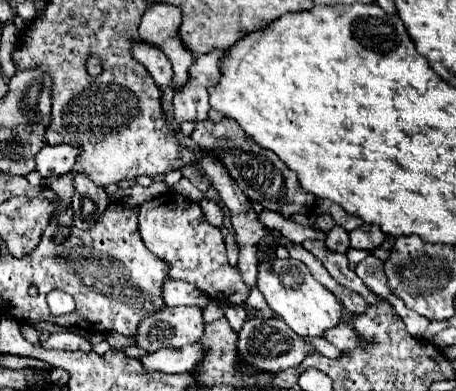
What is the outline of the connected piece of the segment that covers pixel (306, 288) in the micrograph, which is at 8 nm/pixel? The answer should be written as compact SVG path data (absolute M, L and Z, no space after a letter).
M265 254L261 262L257 264L259 268L259 290L265 296L267 304L271 310L287 322L287 326L299 334L299 336L323 336L323 330L337 326L341 322L341 304L339 300L325 288L321 286L307 266L299 260L293 258L273 258L271 254Z

